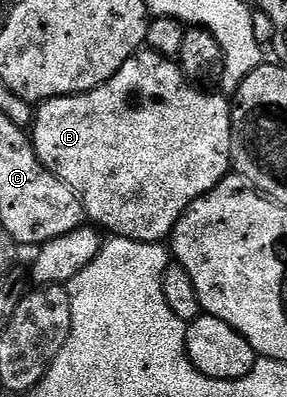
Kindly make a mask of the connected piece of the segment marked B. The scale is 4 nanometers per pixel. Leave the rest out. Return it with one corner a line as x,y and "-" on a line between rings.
139,50
134,53
120,70
108,81
94,88
91,92
79,92
76,96
58,96
55,100
46,100
37,105
32,121
32,143
38,160
56,178
63,180
80,198
82,211
90,216
99,229
105,230
114,236
123,236
129,240
139,240
145,244
157,244
165,241
178,225
178,219
186,212
186,208
194,200
212,191
231,171
230,143
232,142
232,126
230,114
232,104
225,95
205,96
201,87
195,86
186,79
181,67
171,57
161,56
149,50

